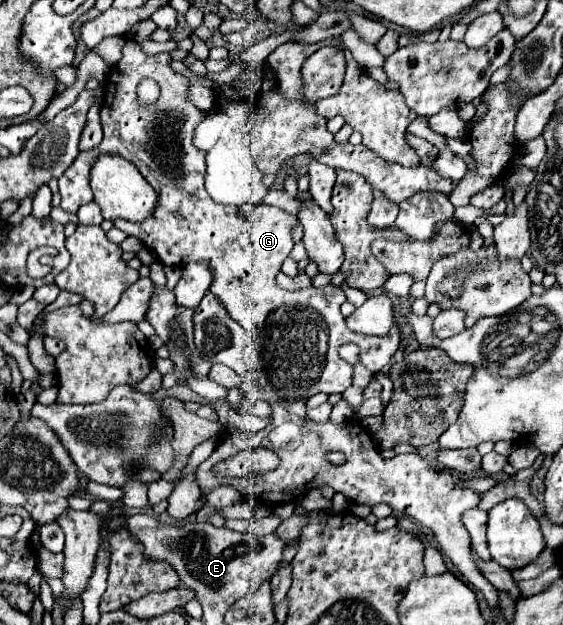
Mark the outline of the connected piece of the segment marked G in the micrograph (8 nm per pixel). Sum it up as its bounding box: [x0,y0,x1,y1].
[59,40,499,608]

